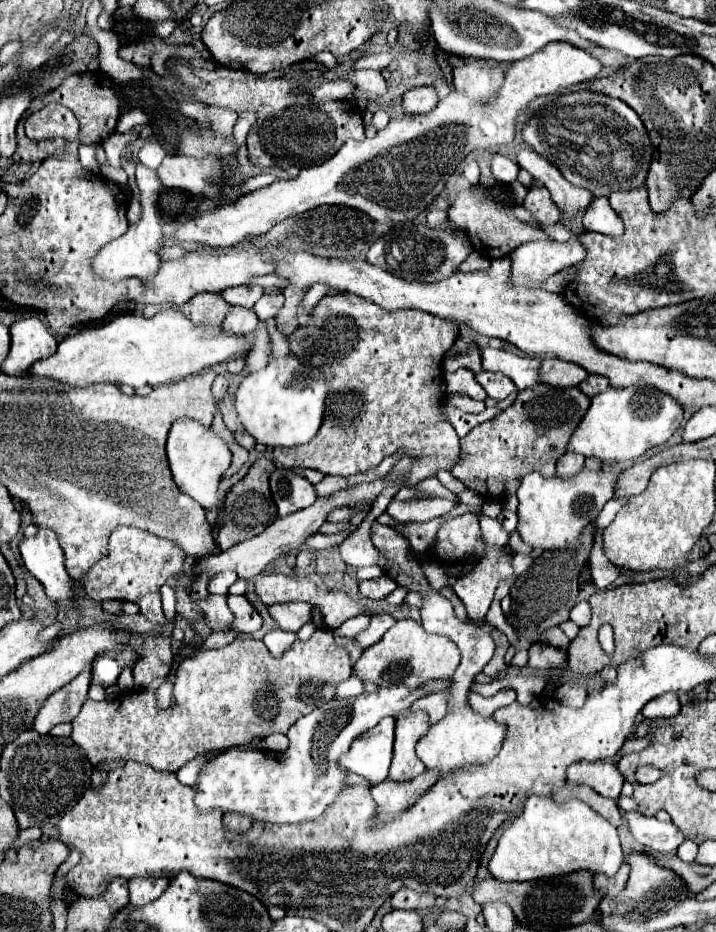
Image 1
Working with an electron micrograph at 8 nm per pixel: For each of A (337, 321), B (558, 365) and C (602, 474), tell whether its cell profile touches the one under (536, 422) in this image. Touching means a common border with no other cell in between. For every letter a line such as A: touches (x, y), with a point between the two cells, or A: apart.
A: touches (460, 445)
B: touches (556, 386)
C: touches (530, 472)

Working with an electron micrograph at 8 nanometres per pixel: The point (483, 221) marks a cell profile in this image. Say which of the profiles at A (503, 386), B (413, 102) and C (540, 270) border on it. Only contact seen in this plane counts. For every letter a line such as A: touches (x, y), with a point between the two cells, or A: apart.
A: apart
B: apart
C: touches (526, 242)

